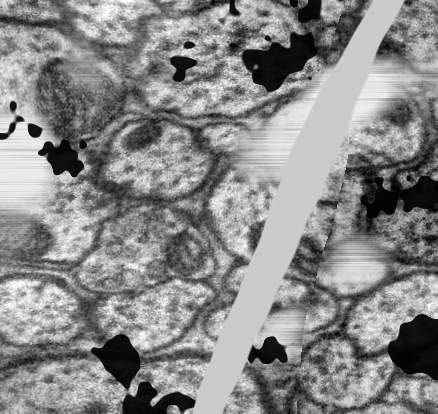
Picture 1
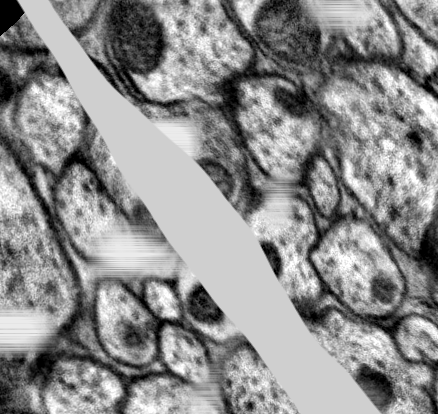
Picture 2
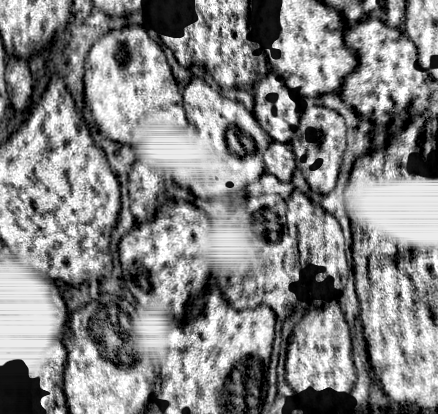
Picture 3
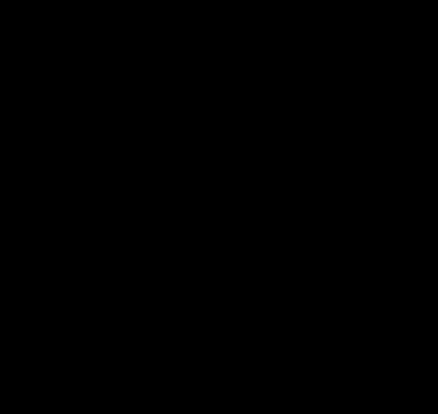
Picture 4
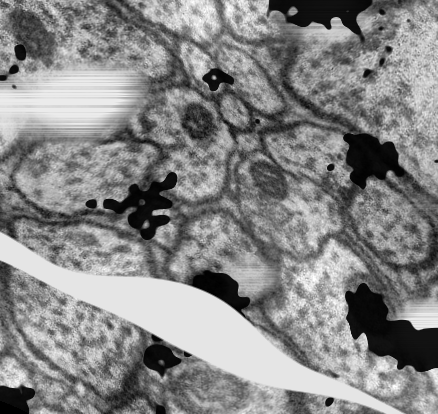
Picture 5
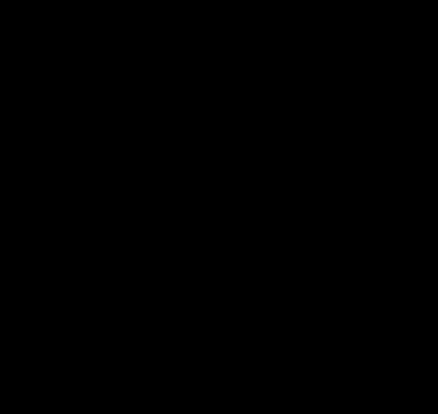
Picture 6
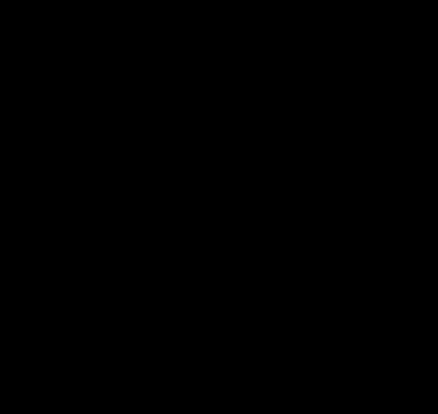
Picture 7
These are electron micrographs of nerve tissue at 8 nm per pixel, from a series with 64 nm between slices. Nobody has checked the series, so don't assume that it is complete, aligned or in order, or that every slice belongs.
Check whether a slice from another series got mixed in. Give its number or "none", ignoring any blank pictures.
none

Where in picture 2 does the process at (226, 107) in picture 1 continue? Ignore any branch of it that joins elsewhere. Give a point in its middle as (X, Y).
(398, 144)

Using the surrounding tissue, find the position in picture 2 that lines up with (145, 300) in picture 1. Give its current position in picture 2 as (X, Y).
(101, 205)

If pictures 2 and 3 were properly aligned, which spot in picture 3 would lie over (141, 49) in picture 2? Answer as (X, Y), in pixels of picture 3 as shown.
(243, 382)

